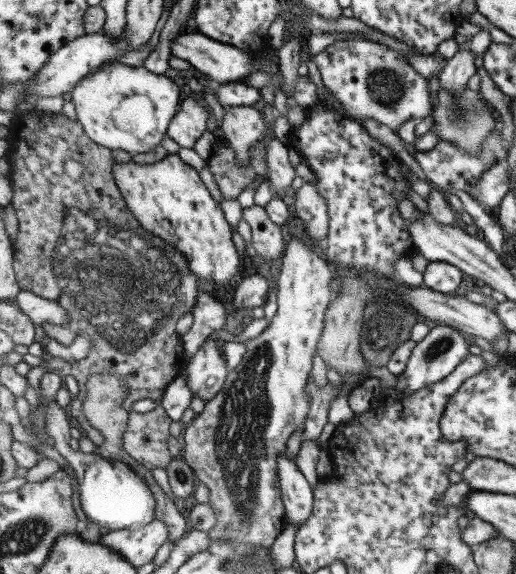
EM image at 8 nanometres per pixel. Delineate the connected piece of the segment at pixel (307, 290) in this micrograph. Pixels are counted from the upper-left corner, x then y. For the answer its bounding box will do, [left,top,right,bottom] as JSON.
[182,231,336,548]

